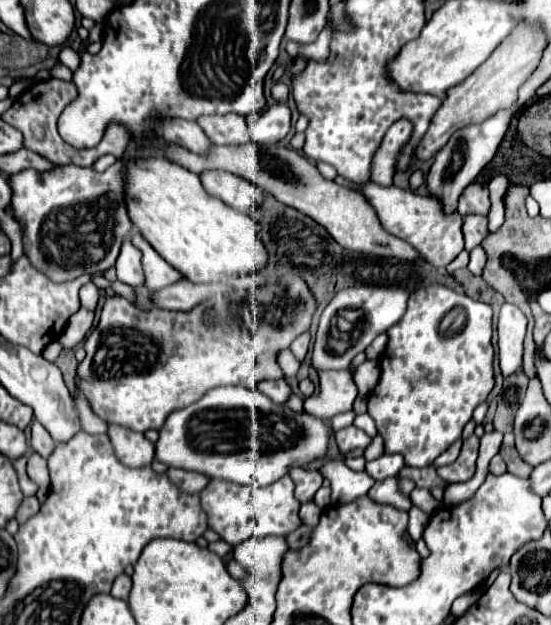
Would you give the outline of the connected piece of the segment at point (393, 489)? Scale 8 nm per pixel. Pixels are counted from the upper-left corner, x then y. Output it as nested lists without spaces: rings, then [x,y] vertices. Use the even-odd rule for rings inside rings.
[[[396,477],[394,479],[386,479],[386,481],[376,481],[366,495],[374,503],[388,503],[388,505],[394,505],[396,509],[402,509],[402,511],[408,511],[412,507],[410,499],[402,497]]]

